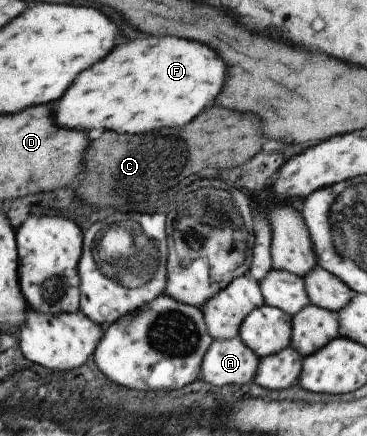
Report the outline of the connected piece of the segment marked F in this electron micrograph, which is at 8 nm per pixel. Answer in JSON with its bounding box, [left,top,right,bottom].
[55,37,229,135]

